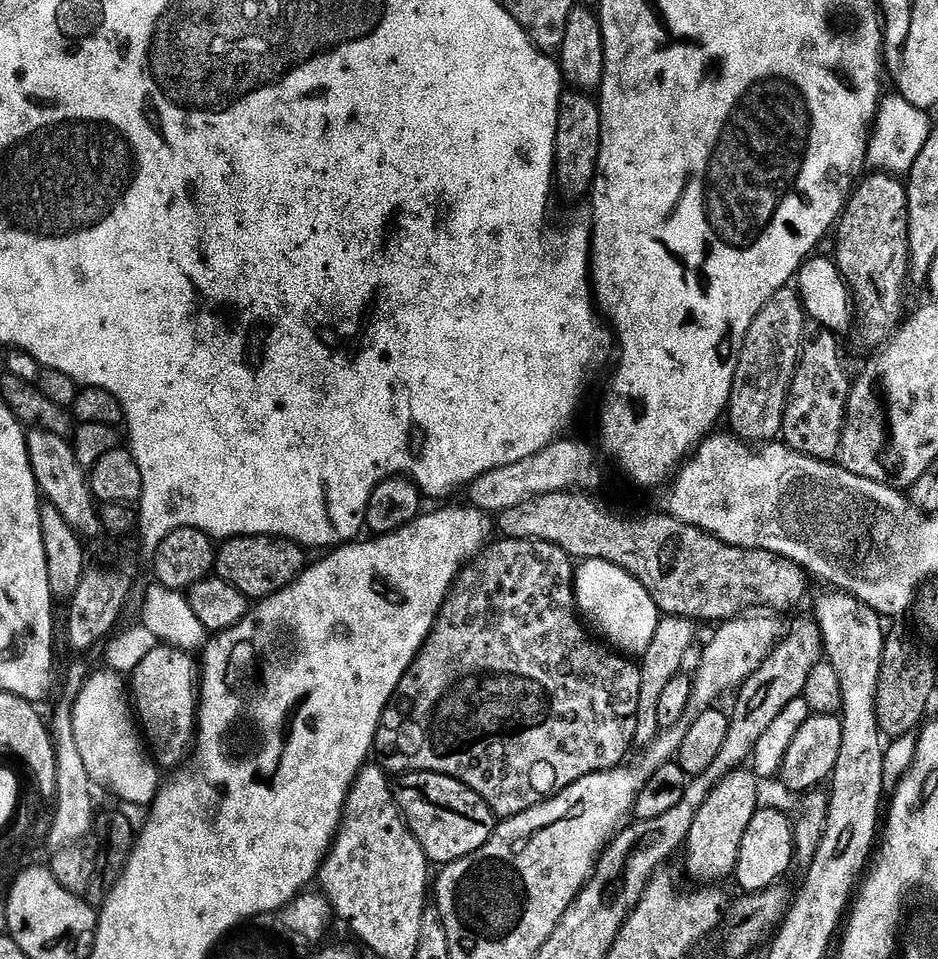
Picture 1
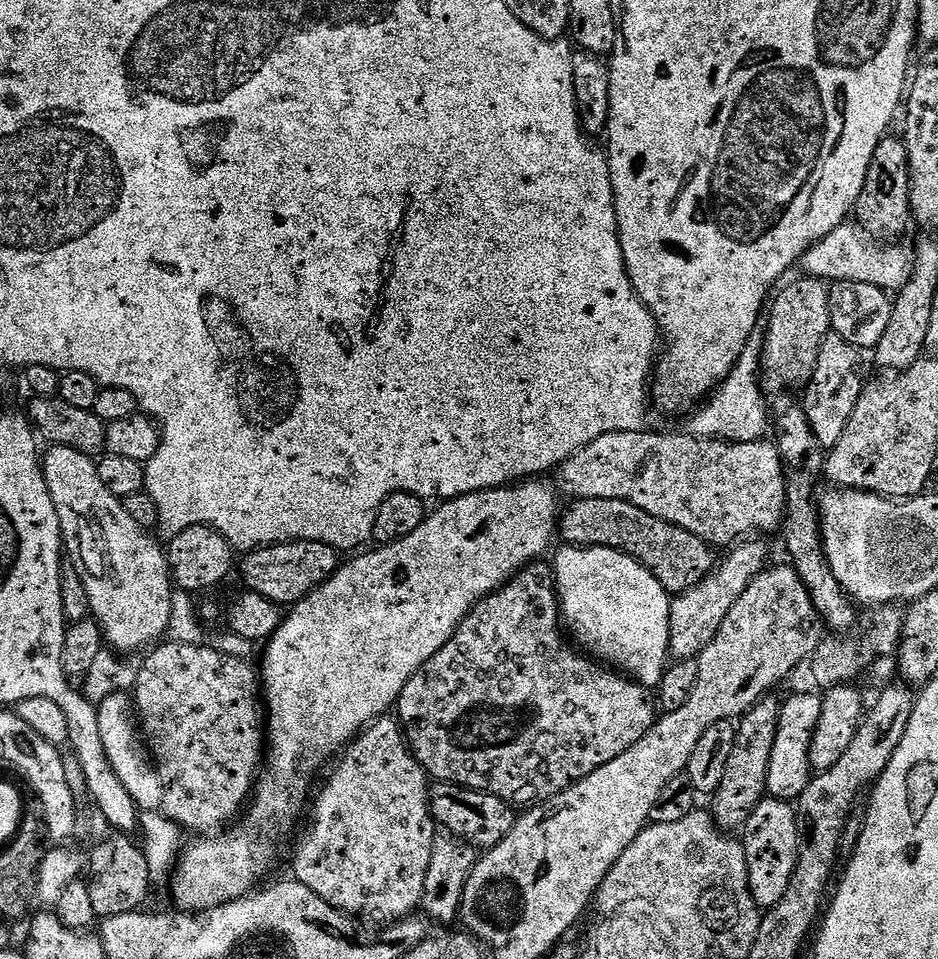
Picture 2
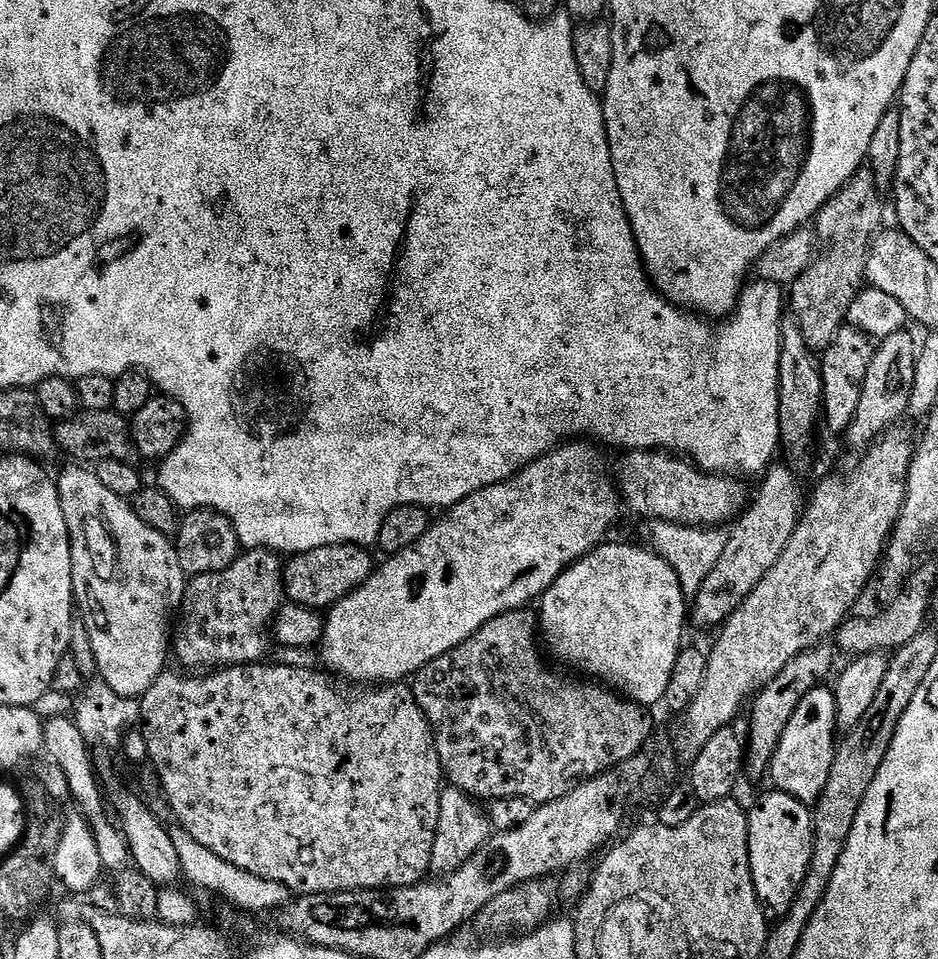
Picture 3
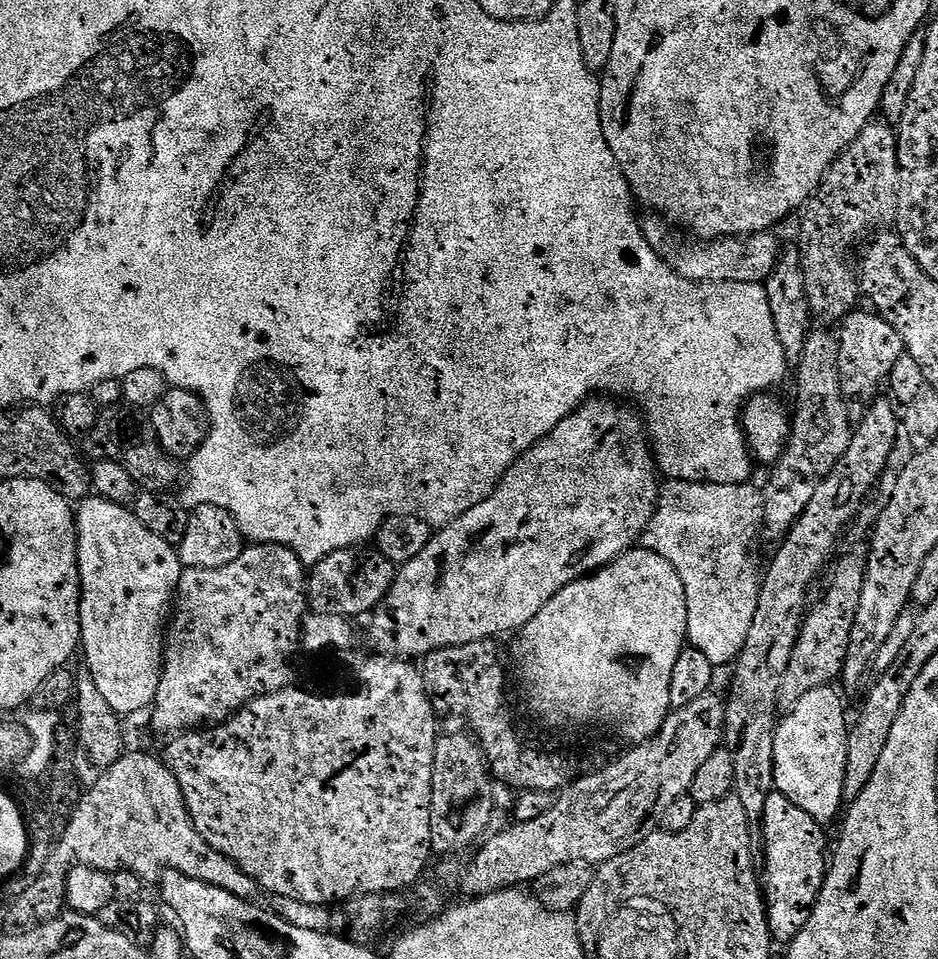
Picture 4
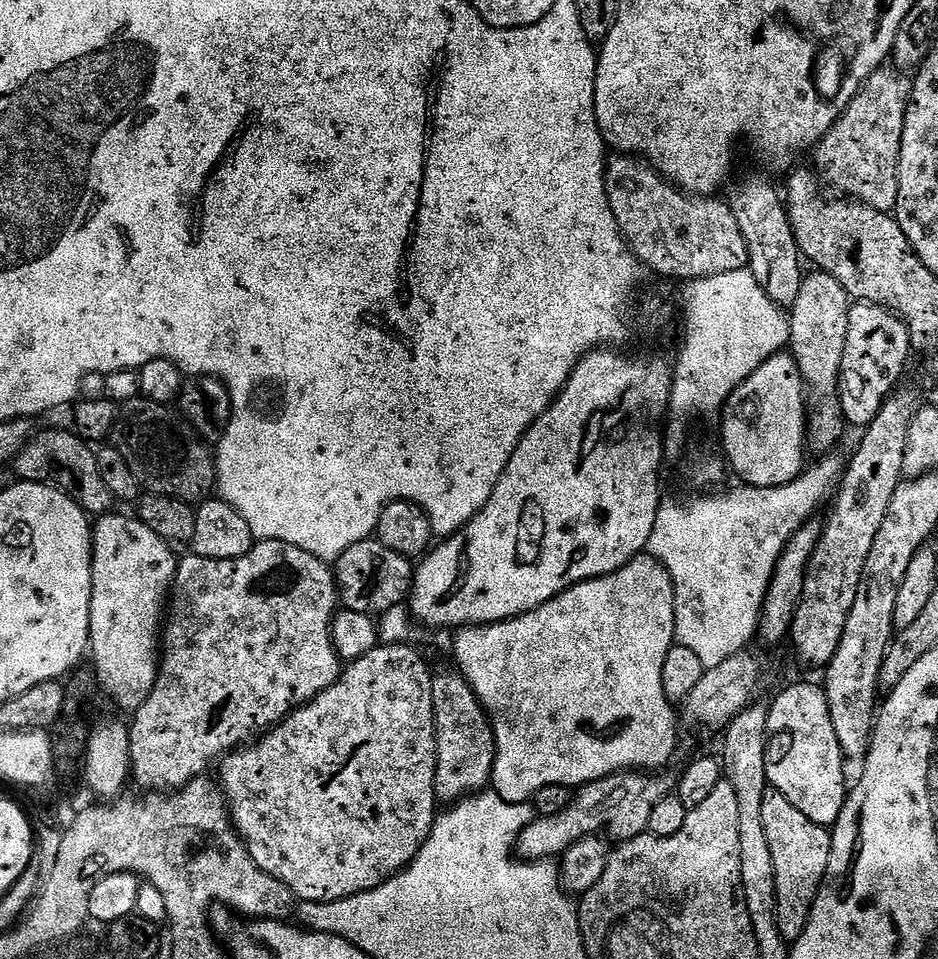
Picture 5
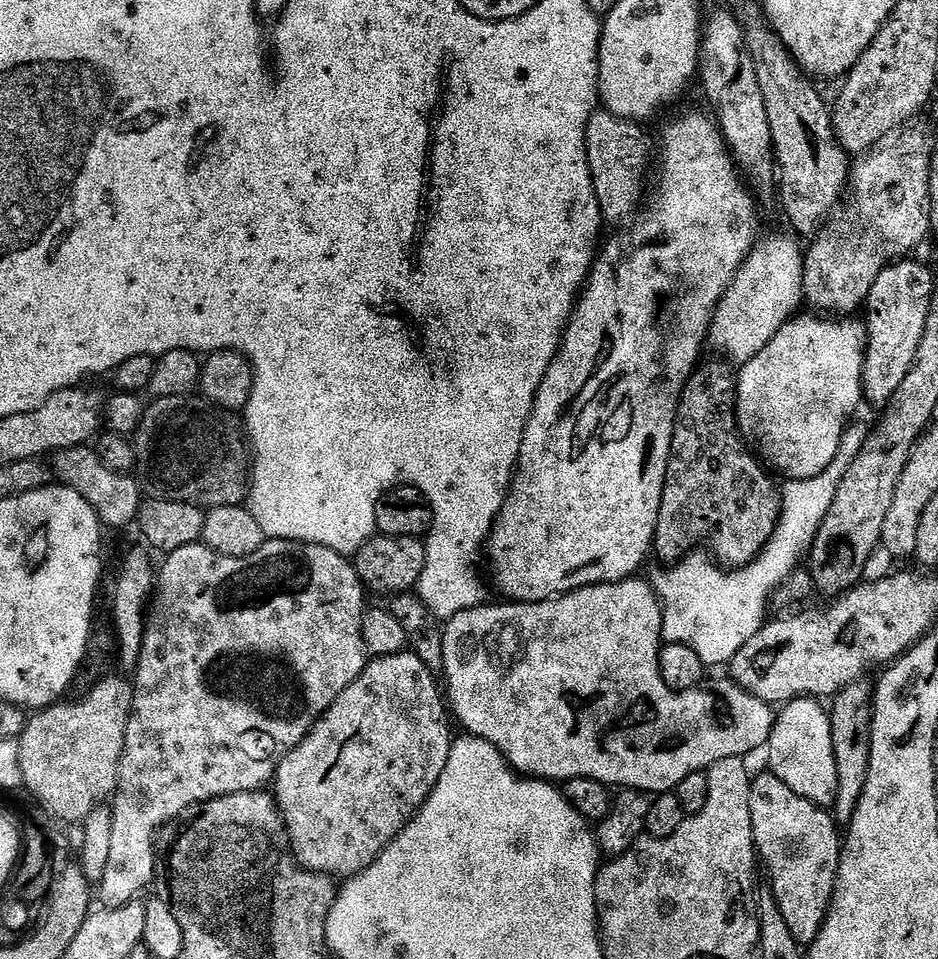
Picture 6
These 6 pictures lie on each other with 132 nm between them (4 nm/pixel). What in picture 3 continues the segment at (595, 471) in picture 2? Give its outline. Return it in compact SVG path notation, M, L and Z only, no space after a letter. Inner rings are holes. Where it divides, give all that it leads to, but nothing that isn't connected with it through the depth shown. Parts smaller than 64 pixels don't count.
M659 450L651 452L629 451L620 464L618 491L623 503L632 512L645 516L648 522L665 520L671 524L682 524L690 528L724 526L727 520L735 521L745 511L750 492L743 488L739 479L723 474L701 472L687 459L665 454Z

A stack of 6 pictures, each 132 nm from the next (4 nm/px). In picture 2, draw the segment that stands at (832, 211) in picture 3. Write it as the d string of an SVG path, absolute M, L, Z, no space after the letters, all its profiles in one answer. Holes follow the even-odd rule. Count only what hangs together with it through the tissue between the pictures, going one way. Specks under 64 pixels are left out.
M800 278L770 304L768 333L763 333L764 350L760 354L760 383L765 393L780 396L791 388L807 389L818 366L822 342L833 327L829 285L815 278Z

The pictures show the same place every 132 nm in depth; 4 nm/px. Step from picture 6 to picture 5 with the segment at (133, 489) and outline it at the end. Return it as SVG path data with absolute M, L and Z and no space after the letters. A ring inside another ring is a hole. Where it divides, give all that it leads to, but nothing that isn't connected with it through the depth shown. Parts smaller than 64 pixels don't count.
M52 432L49 436L40 436L33 439L14 461L14 469L21 481L38 482L43 479L42 475L52 478L57 485L66 490L68 497L75 504L79 504L85 512L93 517L99 518L105 514L111 513L114 507L114 501L110 490L104 488L100 481L100 471L96 465L96 452L89 445L85 444L79 436L68 432Z

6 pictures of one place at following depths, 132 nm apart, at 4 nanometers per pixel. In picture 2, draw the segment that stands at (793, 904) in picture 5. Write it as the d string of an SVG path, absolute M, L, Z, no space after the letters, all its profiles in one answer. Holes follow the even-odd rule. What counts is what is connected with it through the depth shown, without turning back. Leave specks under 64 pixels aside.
M761 800L743 826L742 843L754 902L761 910L772 908L782 902L782 894L786 894L798 862L800 822L796 818L795 807L787 800Z

